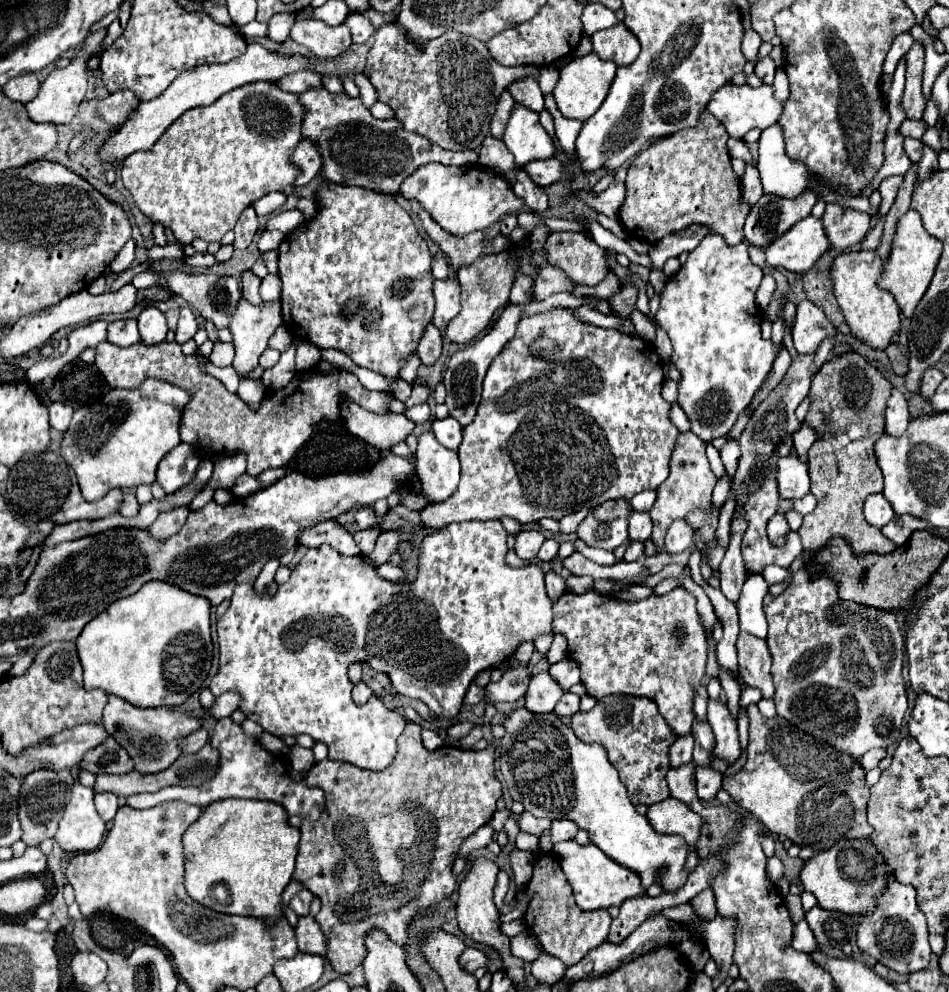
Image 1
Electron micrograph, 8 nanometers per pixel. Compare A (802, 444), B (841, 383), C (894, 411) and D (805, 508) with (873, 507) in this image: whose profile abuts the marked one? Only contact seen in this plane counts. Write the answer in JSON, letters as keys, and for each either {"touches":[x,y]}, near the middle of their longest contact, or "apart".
{"A":"apart","B":{"touches":[863,512]},"C":"apart","D":"apart"}

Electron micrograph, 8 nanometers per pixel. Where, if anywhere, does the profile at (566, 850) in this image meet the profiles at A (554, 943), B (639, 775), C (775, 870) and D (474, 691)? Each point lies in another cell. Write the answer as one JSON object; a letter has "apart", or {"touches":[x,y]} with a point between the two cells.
{"A":{"touches":[572,889]},"B":"apart","C":"apart","D":"apart"}

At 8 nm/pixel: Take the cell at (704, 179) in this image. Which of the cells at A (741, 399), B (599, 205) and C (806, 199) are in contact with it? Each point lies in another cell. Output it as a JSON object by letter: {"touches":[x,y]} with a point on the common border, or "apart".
{"A":{"touches":[723,239]},"B":{"touches":[623,200]},"C":{"touches":[744,223]}}

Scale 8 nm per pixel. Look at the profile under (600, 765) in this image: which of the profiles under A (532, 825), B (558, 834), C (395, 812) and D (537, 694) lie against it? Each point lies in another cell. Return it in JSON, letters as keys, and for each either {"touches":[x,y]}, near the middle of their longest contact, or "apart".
{"A":{"touches":[538,816]},"B":{"touches":[567,819]},"C":{"touches":[496,753]},"D":{"touches":[536,713]}}

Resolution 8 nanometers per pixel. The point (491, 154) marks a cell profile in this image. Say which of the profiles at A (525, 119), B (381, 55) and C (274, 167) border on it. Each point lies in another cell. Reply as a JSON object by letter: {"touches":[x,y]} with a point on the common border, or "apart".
{"A":{"touches":[509,151]},"B":{"touches":[482,142]},"C":"apart"}

